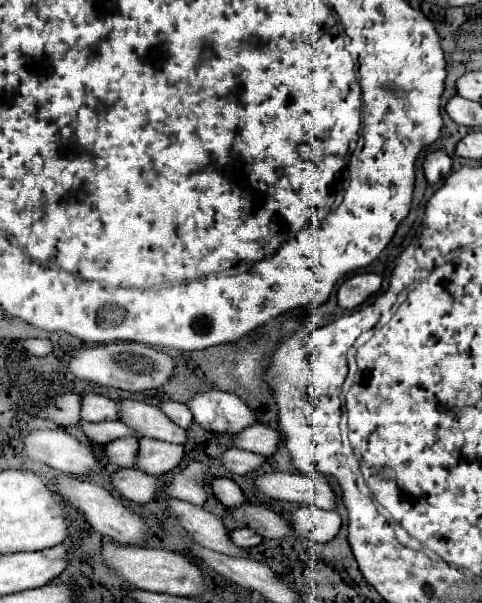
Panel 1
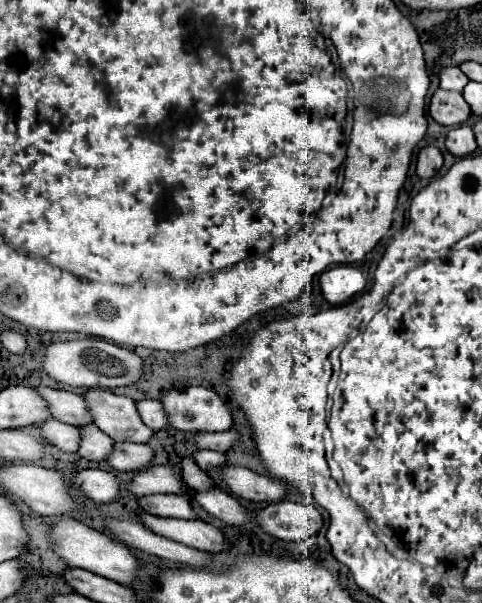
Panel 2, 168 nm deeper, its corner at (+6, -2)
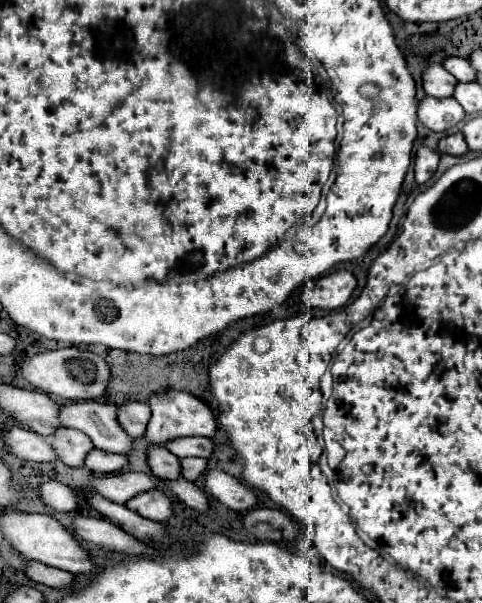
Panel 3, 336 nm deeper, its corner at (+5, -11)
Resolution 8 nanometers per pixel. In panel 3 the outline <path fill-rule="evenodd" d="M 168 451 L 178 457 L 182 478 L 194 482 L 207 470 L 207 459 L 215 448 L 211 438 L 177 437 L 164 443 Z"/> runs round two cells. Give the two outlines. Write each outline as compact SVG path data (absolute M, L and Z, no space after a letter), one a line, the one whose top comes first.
M177 437L164 443L164 446L179 459L182 458L203 458L208 459L215 448L211 438L207 437Z
M182 458L179 459L182 478L185 481L194 482L207 470L207 460L203 458Z

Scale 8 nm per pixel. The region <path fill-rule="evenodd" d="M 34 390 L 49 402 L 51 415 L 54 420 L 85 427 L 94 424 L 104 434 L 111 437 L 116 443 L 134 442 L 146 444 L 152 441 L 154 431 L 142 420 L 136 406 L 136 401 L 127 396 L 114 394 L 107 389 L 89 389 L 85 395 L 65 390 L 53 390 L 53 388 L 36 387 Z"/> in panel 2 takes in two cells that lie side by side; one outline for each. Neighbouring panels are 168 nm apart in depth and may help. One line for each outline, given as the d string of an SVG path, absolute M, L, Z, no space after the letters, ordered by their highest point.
M36 387L34 390L49 402L54 420L80 427L94 424L89 403L85 401L84 395L47 387Z
M89 389L84 395L89 403L89 411L92 414L95 426L104 434L111 437L116 443L134 442L146 444L152 441L154 431L142 420L136 406L136 401L127 396L114 394L107 389Z

